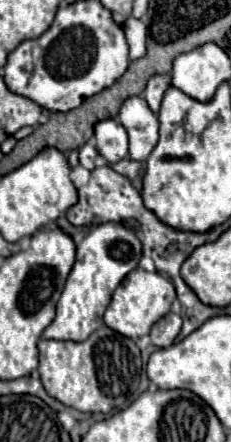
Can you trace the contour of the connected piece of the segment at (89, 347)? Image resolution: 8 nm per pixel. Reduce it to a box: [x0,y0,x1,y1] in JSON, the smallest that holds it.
[39,326,141,412]

